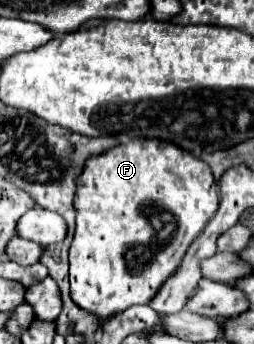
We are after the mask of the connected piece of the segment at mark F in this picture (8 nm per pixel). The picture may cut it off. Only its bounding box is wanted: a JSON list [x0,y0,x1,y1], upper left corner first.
[69,141,219,321]

